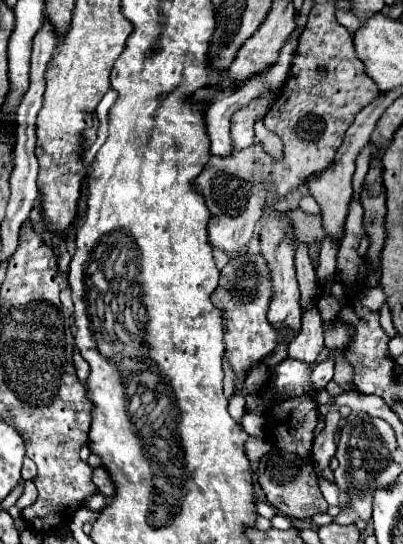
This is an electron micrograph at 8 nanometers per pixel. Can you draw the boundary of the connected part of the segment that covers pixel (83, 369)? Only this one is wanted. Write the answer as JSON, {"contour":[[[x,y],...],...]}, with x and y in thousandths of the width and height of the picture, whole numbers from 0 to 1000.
{"contour":[[[191,645],[181,649],[181,671],[186,671],[186,678],[191,678],[196,700],[211,700],[216,689],[221,689],[221,671],[216,671],[216,664],[211,664]]]}

